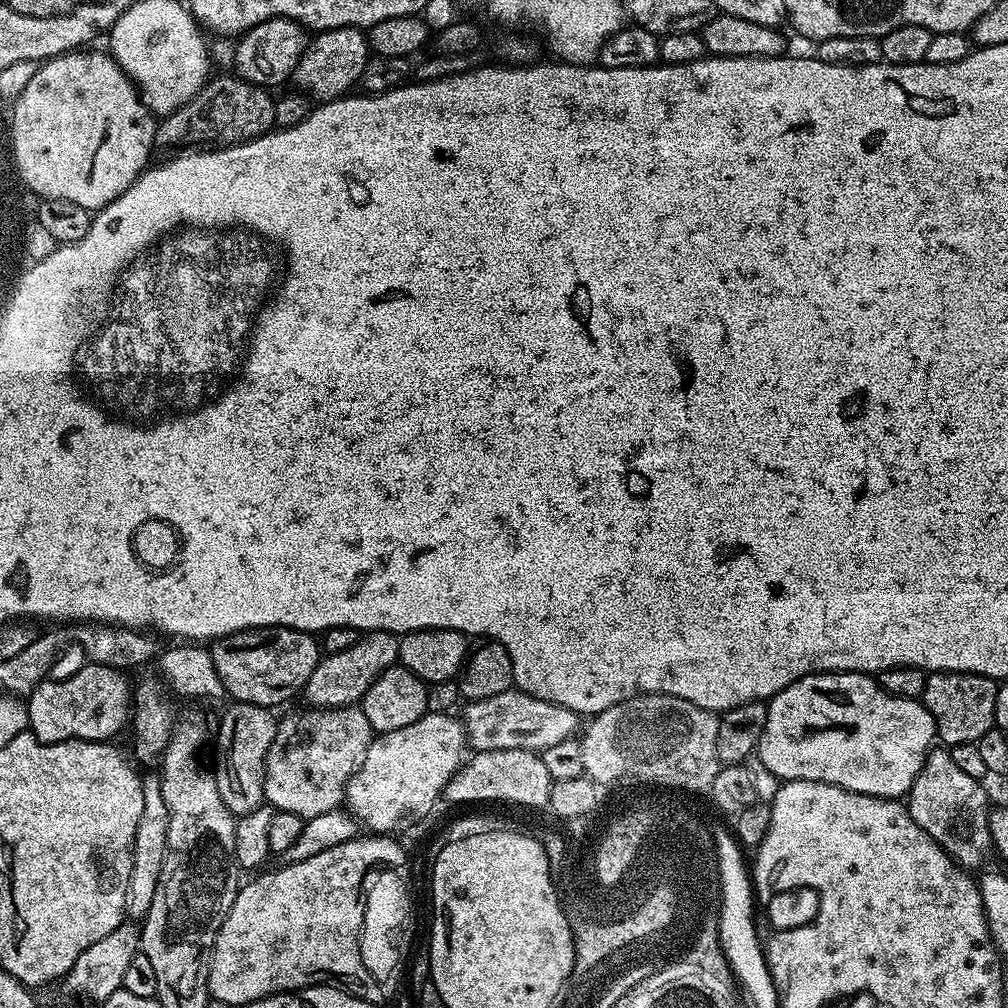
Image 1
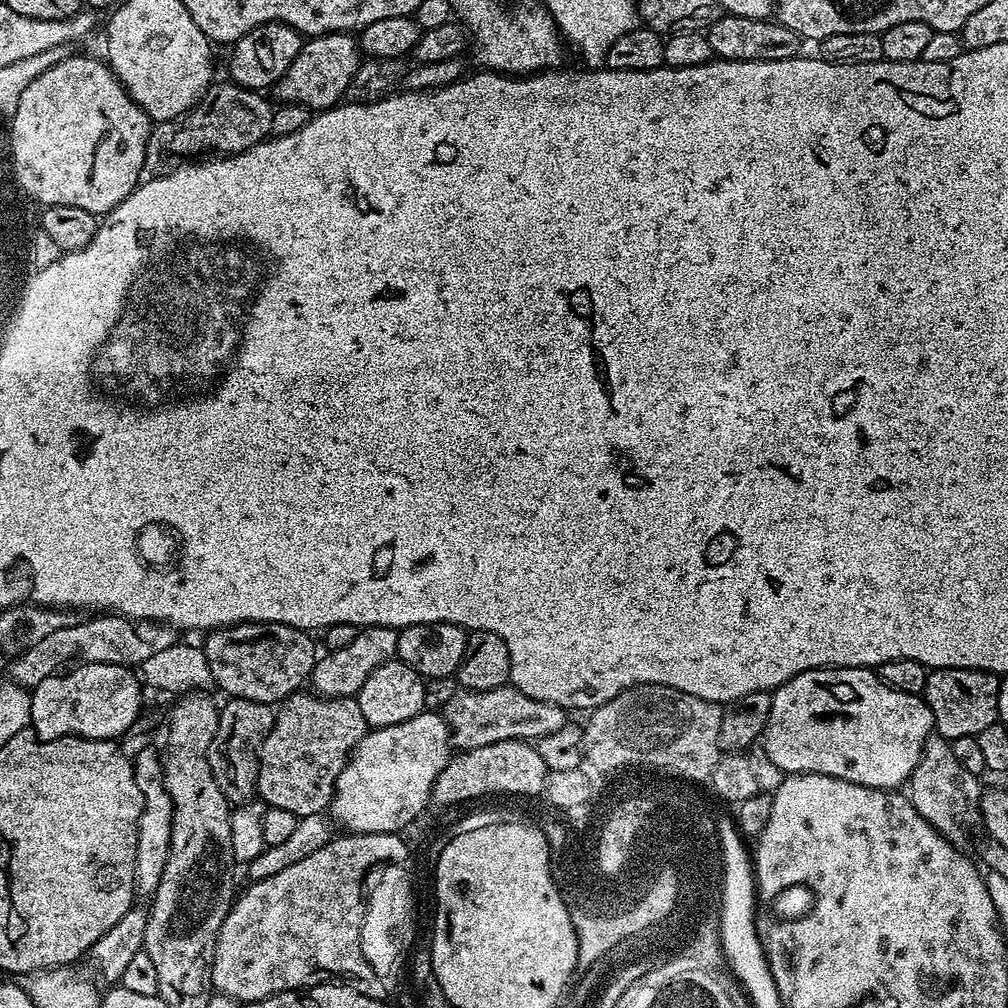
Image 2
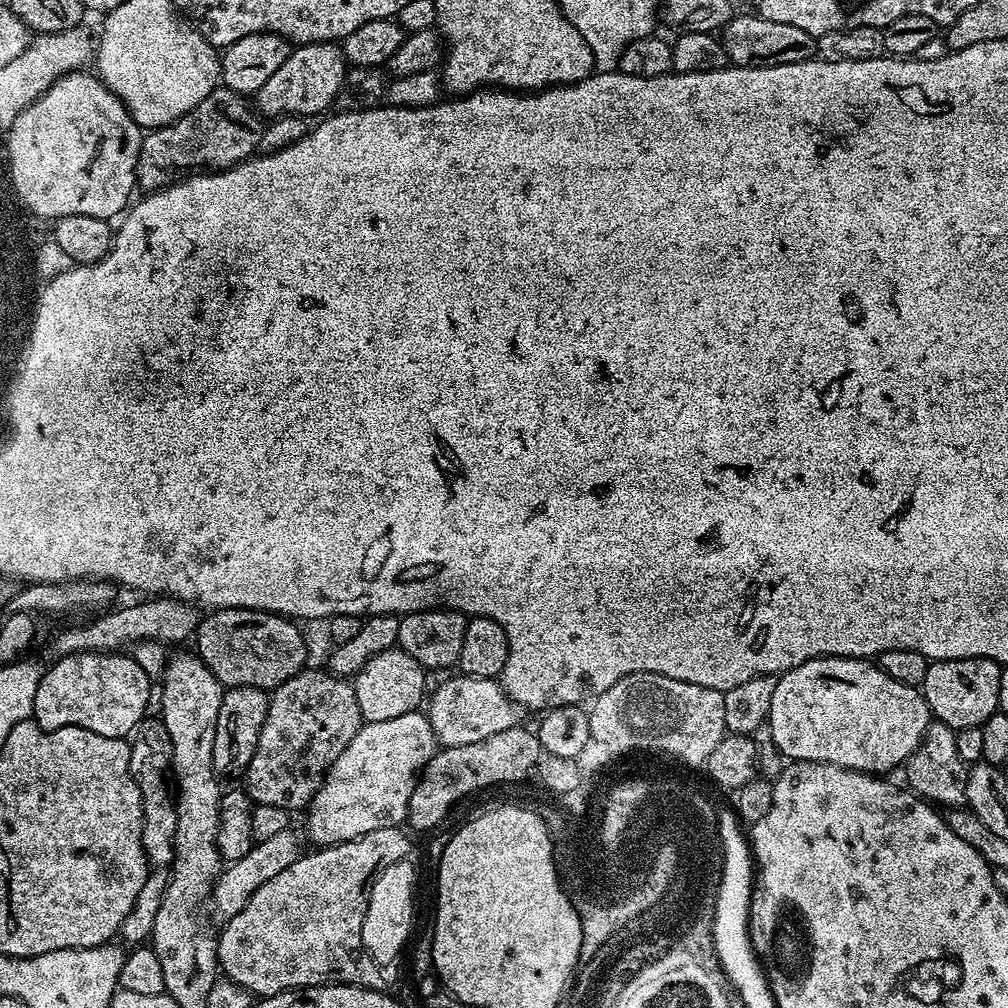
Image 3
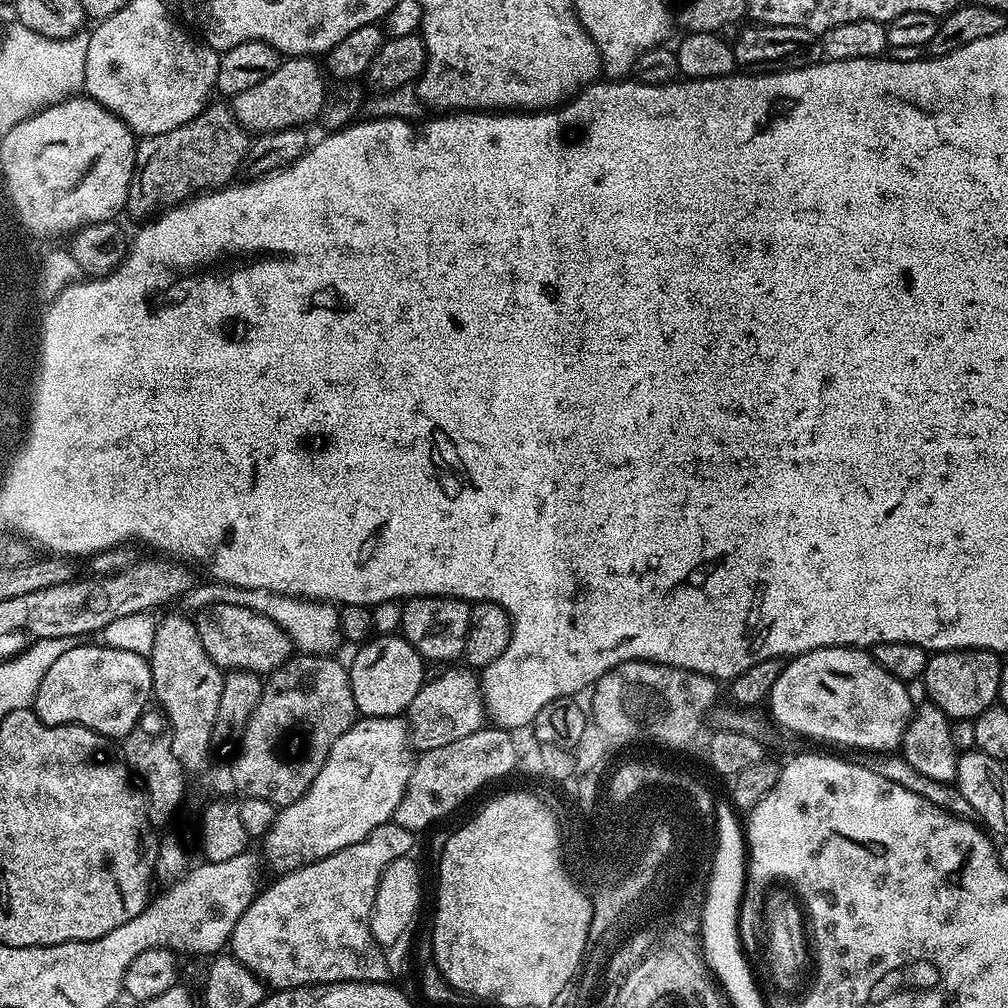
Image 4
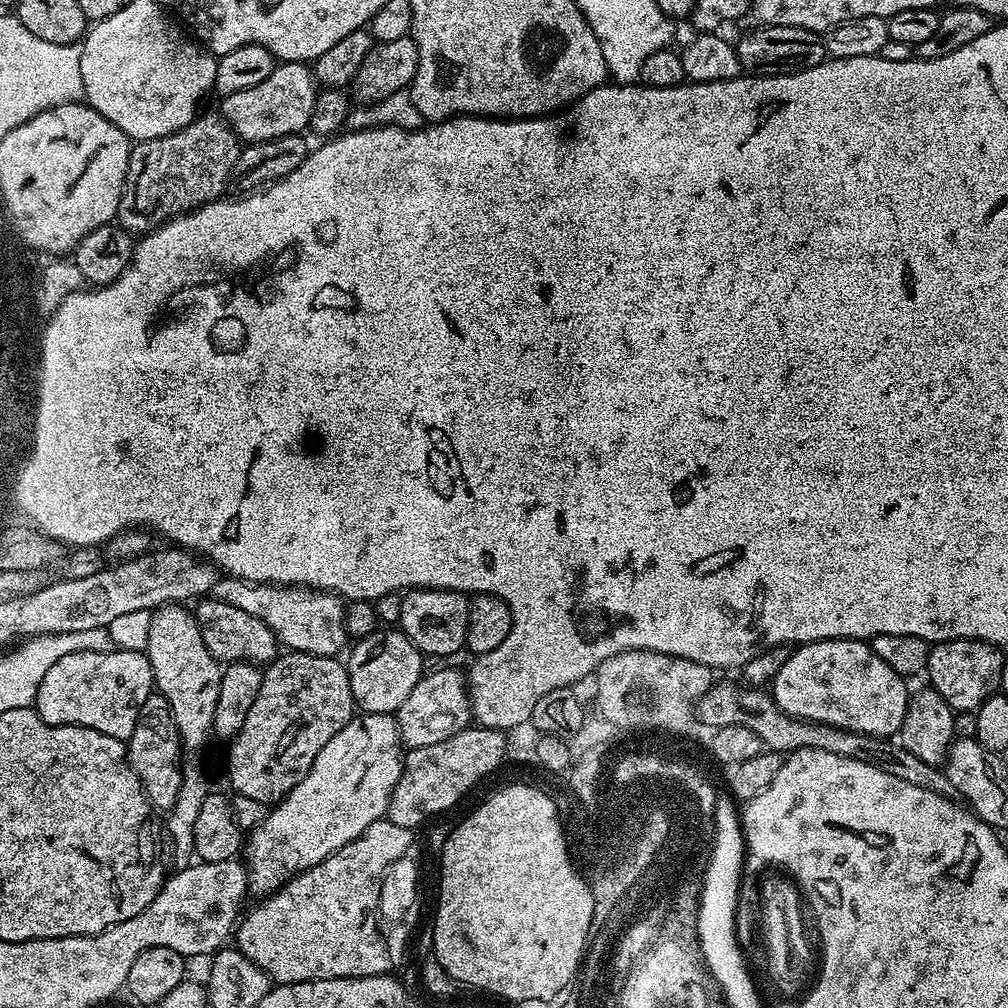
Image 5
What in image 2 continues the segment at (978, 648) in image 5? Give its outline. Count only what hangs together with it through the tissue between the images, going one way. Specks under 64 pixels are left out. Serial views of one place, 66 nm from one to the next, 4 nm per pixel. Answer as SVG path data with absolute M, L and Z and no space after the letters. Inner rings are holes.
M933 668L926 678L922 699L930 706L935 735L953 741L976 737L986 726L997 723L996 707L1001 677L977 668Z

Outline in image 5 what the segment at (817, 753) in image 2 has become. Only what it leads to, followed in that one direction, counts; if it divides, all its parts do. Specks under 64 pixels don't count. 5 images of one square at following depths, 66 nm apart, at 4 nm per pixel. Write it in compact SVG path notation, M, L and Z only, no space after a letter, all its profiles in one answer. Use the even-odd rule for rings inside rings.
M819 640L818 642L810 642L809 644L801 644L793 647L789 651L786 662L776 672L770 685L772 697L776 699L776 705L786 714L790 714L799 720L811 720L813 724L829 724L835 728L845 728L848 732L856 732L860 736L879 736L881 738L892 738L897 735L902 726L902 722L906 718L906 710L908 709L908 701L910 699L910 688L907 688L905 677L899 676L894 670L890 670L890 666L886 666L886 662L882 662L882 658L878 658L878 654L874 654L871 643L862 640Z

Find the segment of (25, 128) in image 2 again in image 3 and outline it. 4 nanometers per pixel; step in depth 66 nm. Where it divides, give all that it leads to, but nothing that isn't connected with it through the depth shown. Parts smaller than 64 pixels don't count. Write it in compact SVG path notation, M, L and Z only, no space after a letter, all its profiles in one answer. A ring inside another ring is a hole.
M81 70L71 72L71 74L62 77L60 80L55 80L29 108L22 110L22 114L14 125L16 133L8 139L8 143L12 145L14 150L12 164L16 164L16 188L20 188L20 192L24 192L24 200L28 200L28 204L32 204L32 208L36 208L36 212L48 212L48 217L53 222L61 220L63 216L89 216L90 218L102 218L111 221L112 216L117 215L116 217L119 217L129 207L130 201L133 199L132 188L137 187L136 167L138 166L138 154L145 133L140 125L134 122L134 118L128 113L123 102L101 82L99 76L91 71Z

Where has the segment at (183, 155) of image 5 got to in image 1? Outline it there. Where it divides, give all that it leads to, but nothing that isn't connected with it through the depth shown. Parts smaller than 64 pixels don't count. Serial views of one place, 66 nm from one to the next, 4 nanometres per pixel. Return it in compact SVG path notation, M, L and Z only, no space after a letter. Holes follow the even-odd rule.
M229 74L229 76L220 76L217 78L209 79L208 83L205 84L204 89L201 90L190 102L186 102L182 107L180 107L178 110L174 110L169 114L169 116L163 117L157 123L156 126L156 143L157 145L163 146L163 144L192 144L188 146L196 146L199 144L196 144L199 142L199 140L204 140L208 136L208 131L212 131L214 135L221 136L223 143L225 145L229 144L242 144L246 140L253 140L258 135L261 135L266 132L273 131L274 125L276 123L276 119L274 118L274 106L276 105L275 99L270 95L269 89L267 88L259 88L257 84L251 84L250 82L246 82L242 77L235 75L235 74Z

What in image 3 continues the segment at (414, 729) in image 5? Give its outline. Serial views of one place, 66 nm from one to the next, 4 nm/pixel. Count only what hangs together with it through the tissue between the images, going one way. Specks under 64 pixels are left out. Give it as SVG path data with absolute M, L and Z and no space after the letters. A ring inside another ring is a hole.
M453 674L448 682L442 684L438 690L434 690L426 700L426 715L428 722L436 735L437 745L453 748L454 746L470 746L470 742L482 742L490 738L490 734L502 734L502 730L510 730L517 727L517 705L512 703L503 687L495 679L487 680L477 676L465 676Z

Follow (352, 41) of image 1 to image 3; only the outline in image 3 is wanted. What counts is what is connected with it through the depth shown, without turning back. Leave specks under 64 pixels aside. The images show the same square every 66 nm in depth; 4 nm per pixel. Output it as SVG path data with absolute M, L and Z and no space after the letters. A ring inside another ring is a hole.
M339 43L301 44L293 47L286 62L282 62L282 66L278 66L278 71L263 84L262 90L254 93L255 107L268 118L278 116L319 117L335 105L336 96L346 81L344 68L346 69L344 49Z

